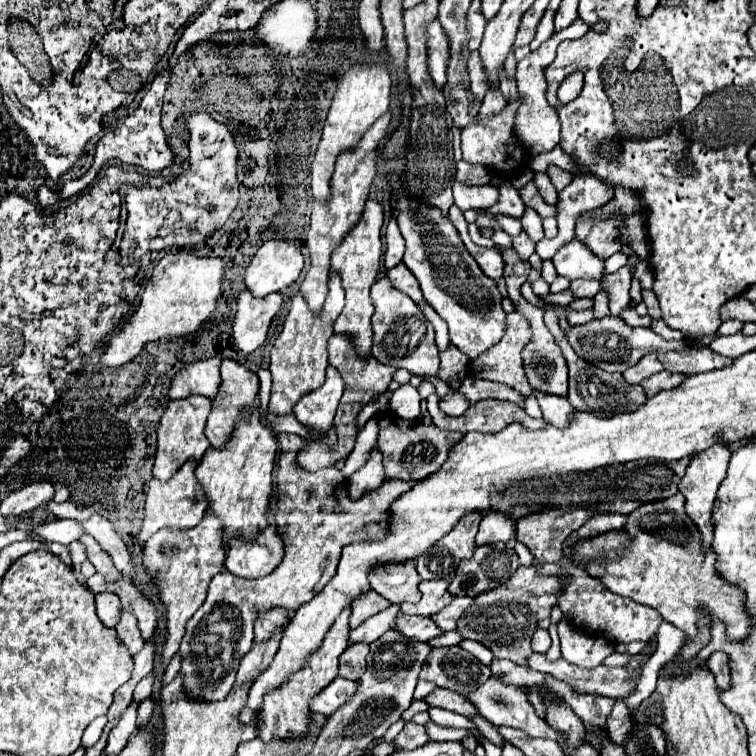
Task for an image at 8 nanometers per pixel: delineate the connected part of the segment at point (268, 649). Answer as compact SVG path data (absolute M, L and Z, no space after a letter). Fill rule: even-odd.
M275 634L265 644L253 644L253 648L241 660L241 666L237 670L237 678L235 678L233 688L243 686L245 682L255 682L255 678L271 664L271 658L275 656L275 650L279 650L279 638L281 638L281 634Z

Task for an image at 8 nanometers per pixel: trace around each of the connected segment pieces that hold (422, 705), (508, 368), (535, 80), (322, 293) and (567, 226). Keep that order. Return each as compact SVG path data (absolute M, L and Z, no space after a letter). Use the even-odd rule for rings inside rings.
M413 700L411 702L411 706L403 712L403 716L401 716L401 720L405 720L405 722L409 722L415 714L419 714L419 712L429 712L429 704L425 702L425 700Z
M513 312L506 315L507 329L503 338L487 352L483 352L477 360L471 362L469 366L469 372L473 376L479 376L479 378L485 378L485 380L495 380L495 382L501 382L501 384L507 384L511 388L515 388L517 392L521 392L523 396L529 396L531 394L531 386L525 378L525 370L523 370L523 358L521 358L521 350L523 346L529 342L531 338L531 330L529 330L529 322L519 316L519 314Z
M575 20L569 28L565 28L561 32L555 32L547 42L541 44L539 50L531 52L525 60L521 60L517 64L515 78L517 78L517 88L519 88L519 94L521 94L521 104L519 104L519 110L515 114L515 134L517 134L517 140L521 142L521 146L525 150L529 150L531 156L541 154L541 152L549 152L559 144L557 112L545 100L545 88L547 88L547 84L545 84L545 68L549 66L551 60L555 60L555 50L565 38L581 38L587 30L589 30L587 24L583 24L581 20Z
M383 114L373 126L371 130L367 130L367 134L361 138L359 146L355 150L343 152L337 158L335 164L335 174L331 178L331 198L327 204L313 204L313 214L311 214L311 226L307 232L307 246L311 252L311 268L307 270L305 280L301 282L301 296L305 298L305 302L309 304L309 308L315 314L321 314L323 310L323 302L327 296L327 280L329 280L329 260L331 254L335 250L335 246L339 246L339 240L345 238L345 234L351 232L351 228L355 228L355 222L359 222L365 202L369 198L369 186L375 178L375 156L377 156L377 146L379 140L385 136L387 124L391 120L391 114Z
M593 172L591 174L577 174L571 184L559 192L557 202L558 234L555 238L543 238L537 244L537 254L547 260L551 258L563 244L569 243L575 236L575 220L585 214L587 210L601 208L613 198L613 186L601 182Z

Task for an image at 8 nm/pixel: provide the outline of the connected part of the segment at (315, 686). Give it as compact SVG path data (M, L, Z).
M349 608L343 610L343 614L335 620L331 630L327 632L321 648L307 660L307 664L297 674L293 674L287 682L283 682L283 686L267 694L259 714L259 722L257 722L257 738L261 738L263 742L271 742L275 738L279 740L303 738L309 732L309 724L313 720L309 702L315 694L319 694L325 686L329 686L331 680L335 680L337 676L337 660L341 652L347 648L347 638L349 638L349 614L351 614Z

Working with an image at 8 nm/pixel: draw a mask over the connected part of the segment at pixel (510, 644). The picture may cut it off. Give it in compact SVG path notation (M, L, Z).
M533 562L531 566L519 566L513 578L507 580L503 586L479 594L475 598L475 604L467 608L463 618L457 622L457 630L461 632L461 636L481 642L495 654L495 658L507 658L517 666L527 666L527 660L533 654L531 636L539 628L539 620L549 618L551 608L557 606L559 590L567 586L567 578L541 576L537 572L539 568L541 562Z

